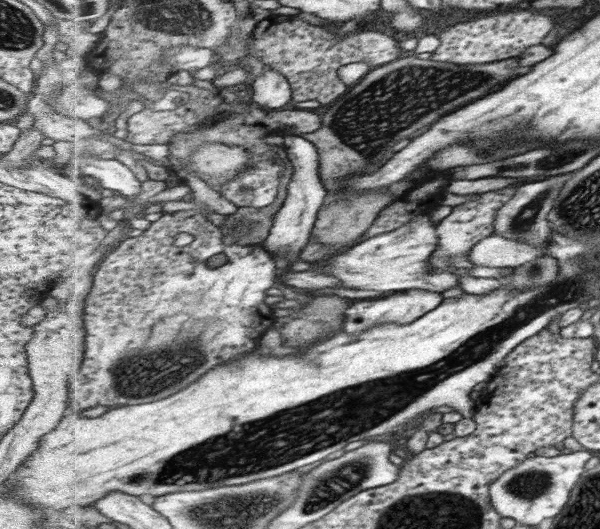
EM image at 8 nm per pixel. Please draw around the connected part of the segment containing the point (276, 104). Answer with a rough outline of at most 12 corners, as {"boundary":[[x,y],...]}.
{"boundary":[[268,66],[253,79],[252,102],[284,108],[293,89],[284,73]]}

